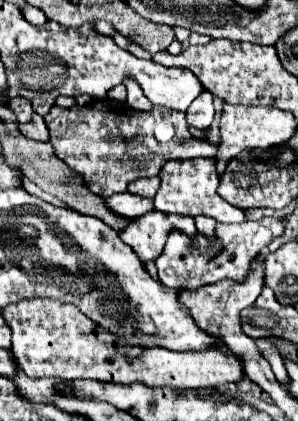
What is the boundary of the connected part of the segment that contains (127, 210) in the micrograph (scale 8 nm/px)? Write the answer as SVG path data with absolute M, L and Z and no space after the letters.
M129 192L113 194L111 198L105 198L105 202L107 202L109 210L115 210L115 214L119 214L123 218L141 216L145 212L151 212L151 208L153 208L151 198L139 198L139 196L129 194Z

